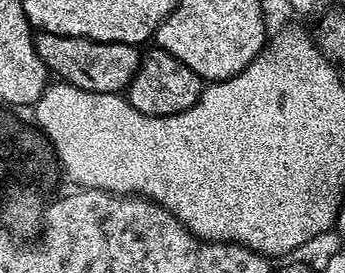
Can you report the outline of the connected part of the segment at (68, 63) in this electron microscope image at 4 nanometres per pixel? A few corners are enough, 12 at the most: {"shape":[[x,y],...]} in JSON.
{"shape":[[39,32],[38,57],[57,80],[90,93],[127,92],[142,54]]}

